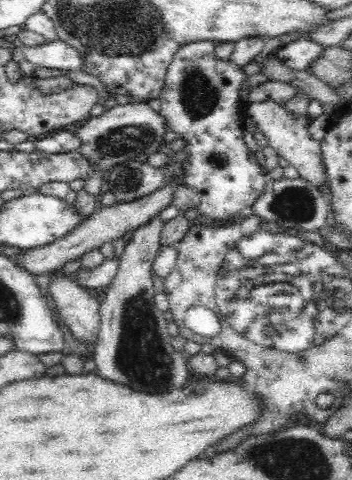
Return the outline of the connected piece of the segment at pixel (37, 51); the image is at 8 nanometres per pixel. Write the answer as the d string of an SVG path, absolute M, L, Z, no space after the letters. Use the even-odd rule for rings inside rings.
M60 39L44 42L37 46L20 47L19 50L21 51L19 57L32 63L34 67L67 71L81 69L80 54Z

